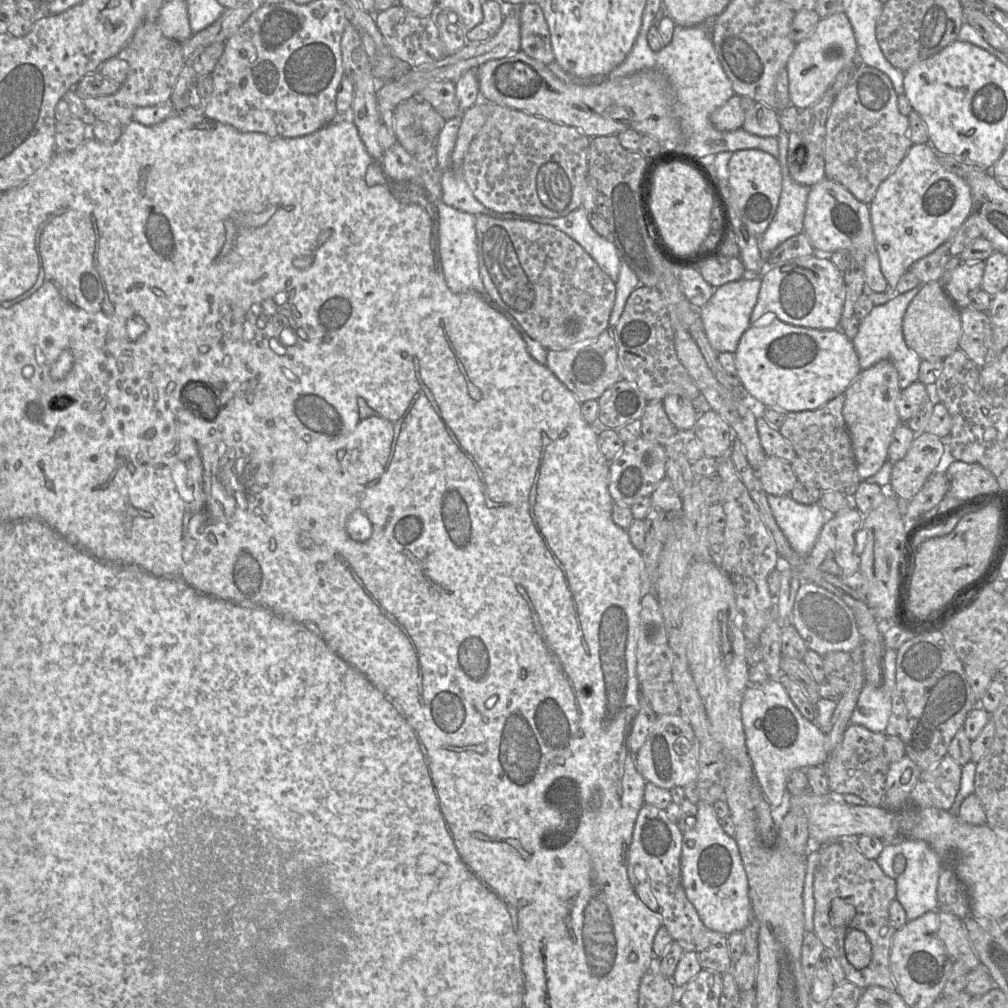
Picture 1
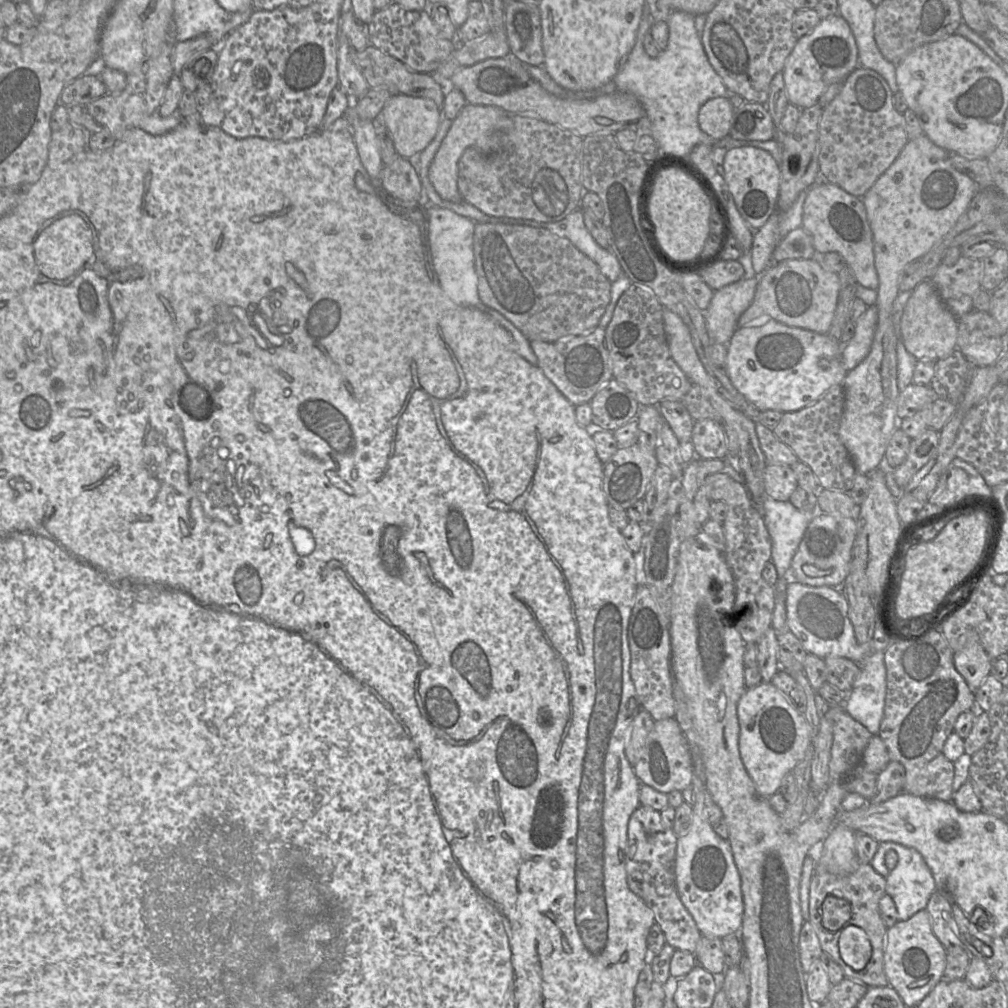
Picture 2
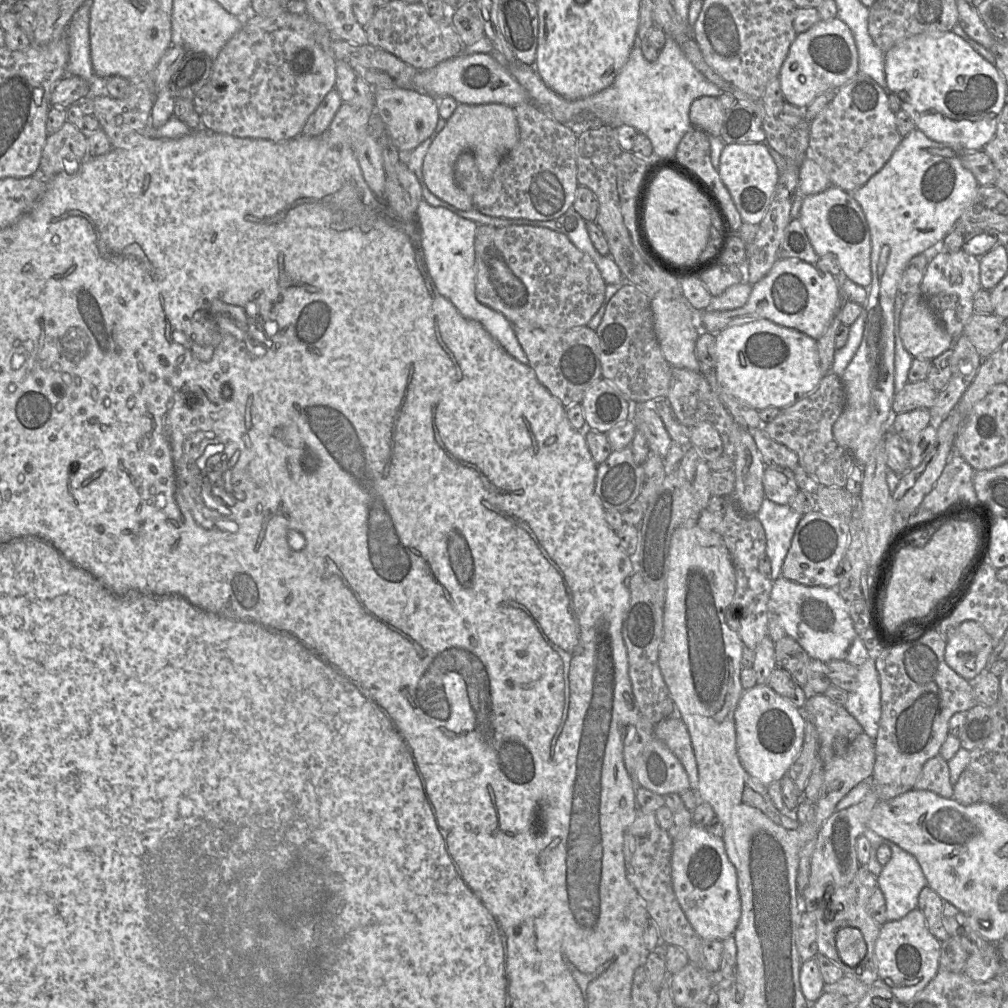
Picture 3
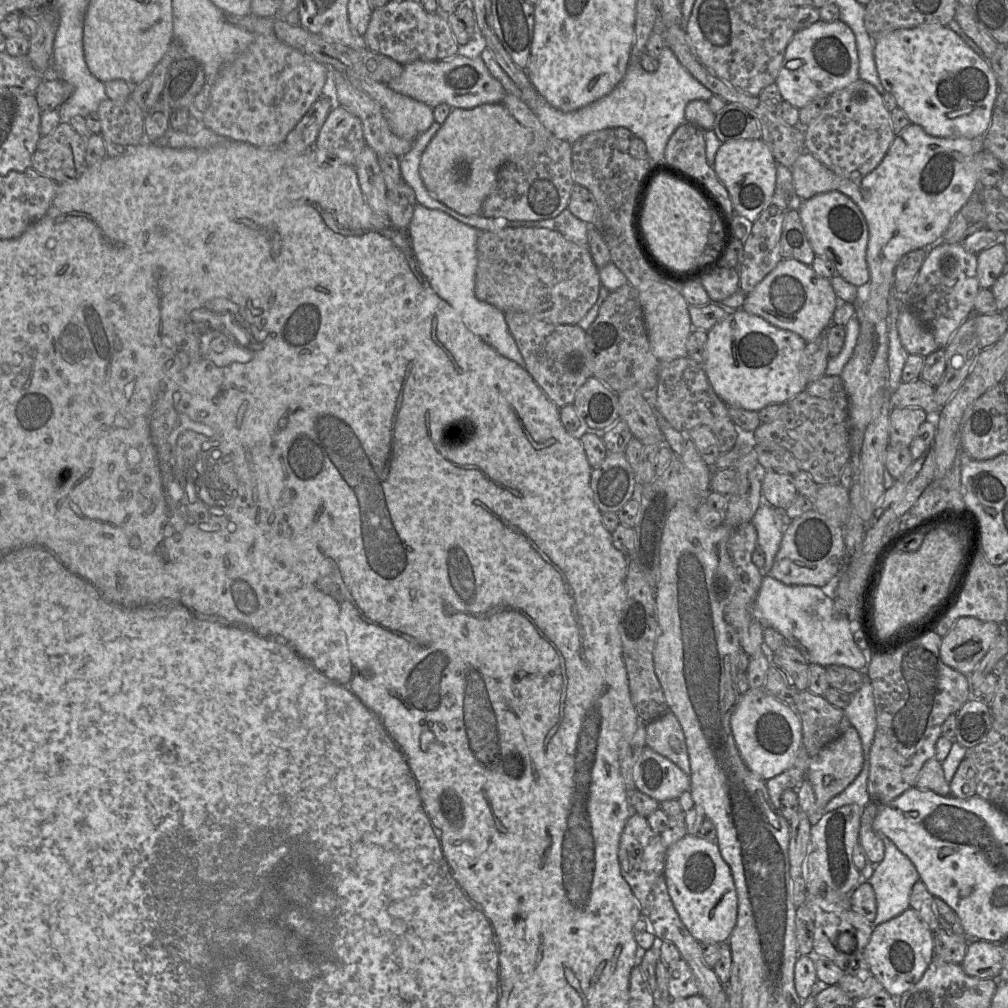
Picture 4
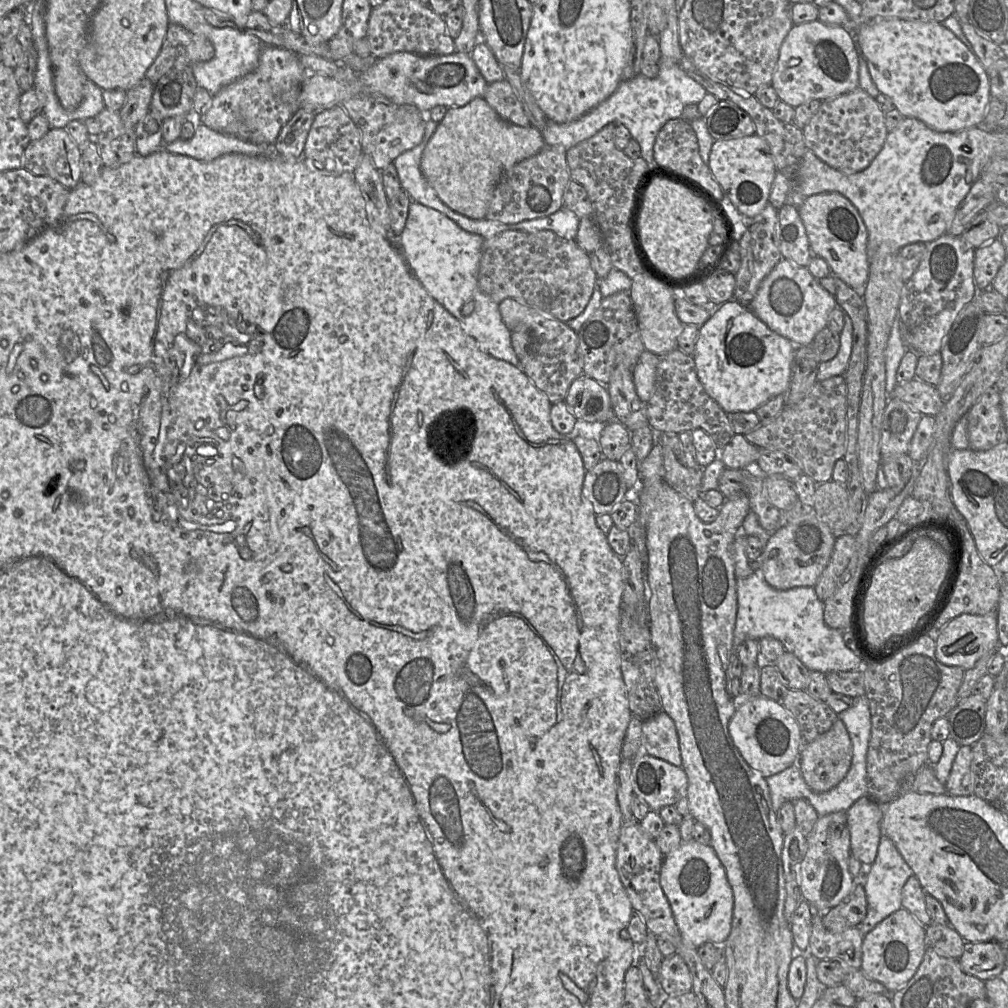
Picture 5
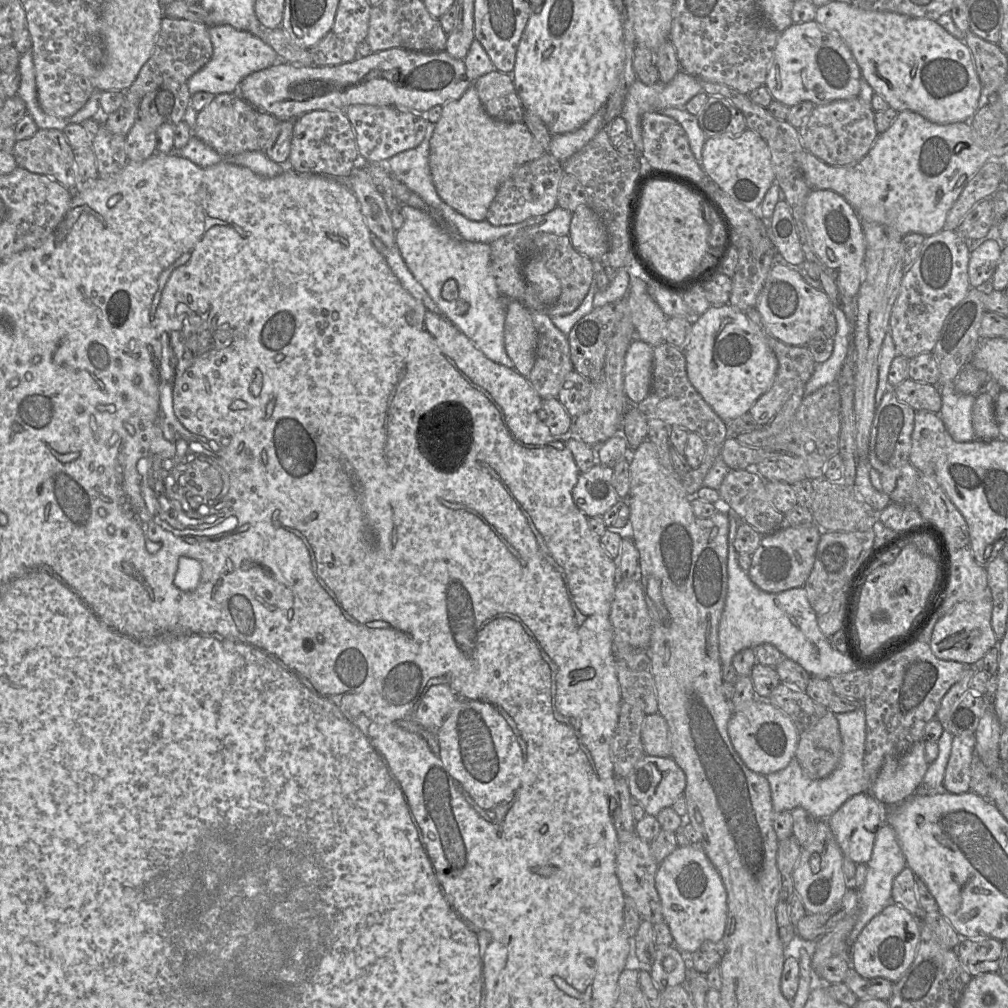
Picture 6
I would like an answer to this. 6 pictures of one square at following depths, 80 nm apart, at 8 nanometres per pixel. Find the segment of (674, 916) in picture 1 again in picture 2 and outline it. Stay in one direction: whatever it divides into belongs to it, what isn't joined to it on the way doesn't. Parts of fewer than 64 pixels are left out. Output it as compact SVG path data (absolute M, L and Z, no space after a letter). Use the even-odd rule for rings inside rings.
M639 805L630 815L627 828L626 873L628 887L653 911L666 944L675 949L695 953L701 932L680 900L674 875L677 836L661 821L660 812Z

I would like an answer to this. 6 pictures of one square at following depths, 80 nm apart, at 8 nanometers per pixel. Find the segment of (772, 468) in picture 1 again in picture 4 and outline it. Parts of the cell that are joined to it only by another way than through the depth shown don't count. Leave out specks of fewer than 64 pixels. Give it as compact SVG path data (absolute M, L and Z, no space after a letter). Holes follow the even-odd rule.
M772 471L763 472L762 498L763 502L784 511L797 496L794 475Z

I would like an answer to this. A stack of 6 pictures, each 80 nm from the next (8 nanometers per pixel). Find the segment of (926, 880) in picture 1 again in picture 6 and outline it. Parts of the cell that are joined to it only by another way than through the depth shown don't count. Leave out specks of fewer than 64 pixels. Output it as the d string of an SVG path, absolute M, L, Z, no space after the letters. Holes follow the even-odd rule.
M886 822L879 828L870 860L868 861L865 884L860 889L860 913L847 940L853 944L865 925L886 906L892 903L892 884L895 877L907 867L905 857L897 840L894 829Z

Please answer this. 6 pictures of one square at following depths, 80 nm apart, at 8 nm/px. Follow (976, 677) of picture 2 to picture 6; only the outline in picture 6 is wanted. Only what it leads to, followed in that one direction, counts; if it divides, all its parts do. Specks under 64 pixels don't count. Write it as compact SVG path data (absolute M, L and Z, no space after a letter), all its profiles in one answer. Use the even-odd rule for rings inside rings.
M987 588L982 600L961 602L936 622L929 642L931 651L941 660L980 665L987 652L999 642L991 626L991 615L992 596Z

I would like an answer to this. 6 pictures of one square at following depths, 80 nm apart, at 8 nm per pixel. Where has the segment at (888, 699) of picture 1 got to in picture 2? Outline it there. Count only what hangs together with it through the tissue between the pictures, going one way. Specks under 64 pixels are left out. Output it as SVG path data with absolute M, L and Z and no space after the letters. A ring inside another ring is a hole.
M884 651L868 653L859 664L859 675L843 701L846 712L878 735L887 691Z

